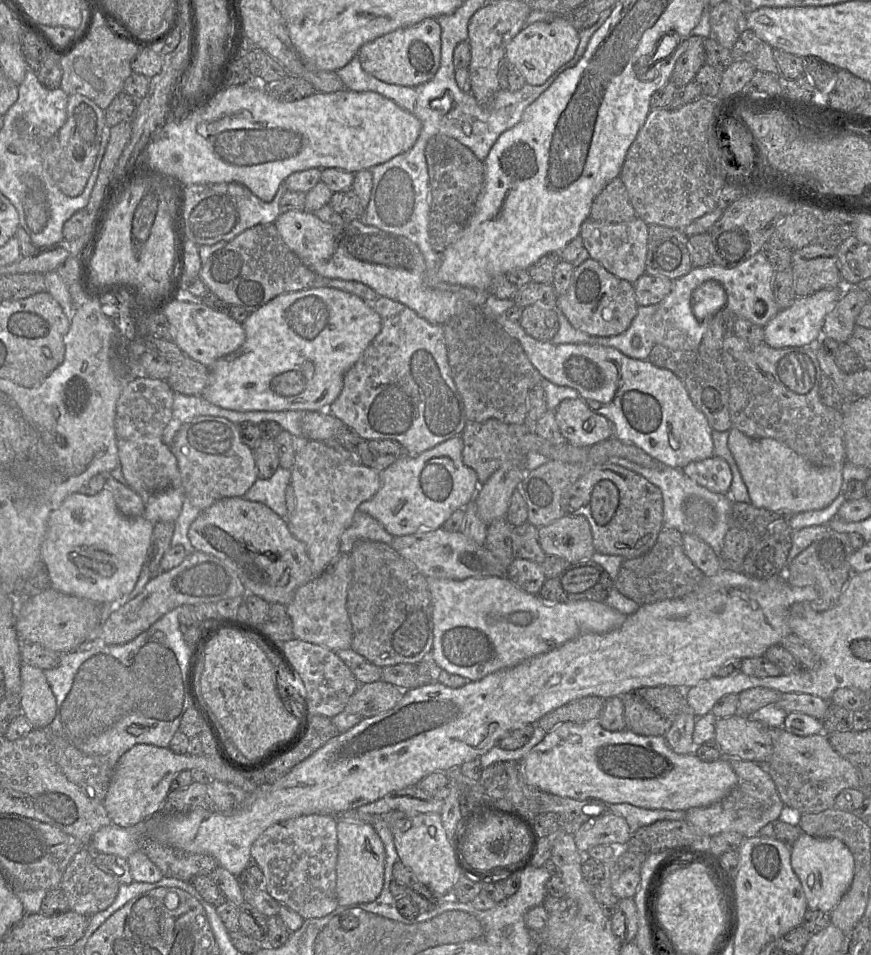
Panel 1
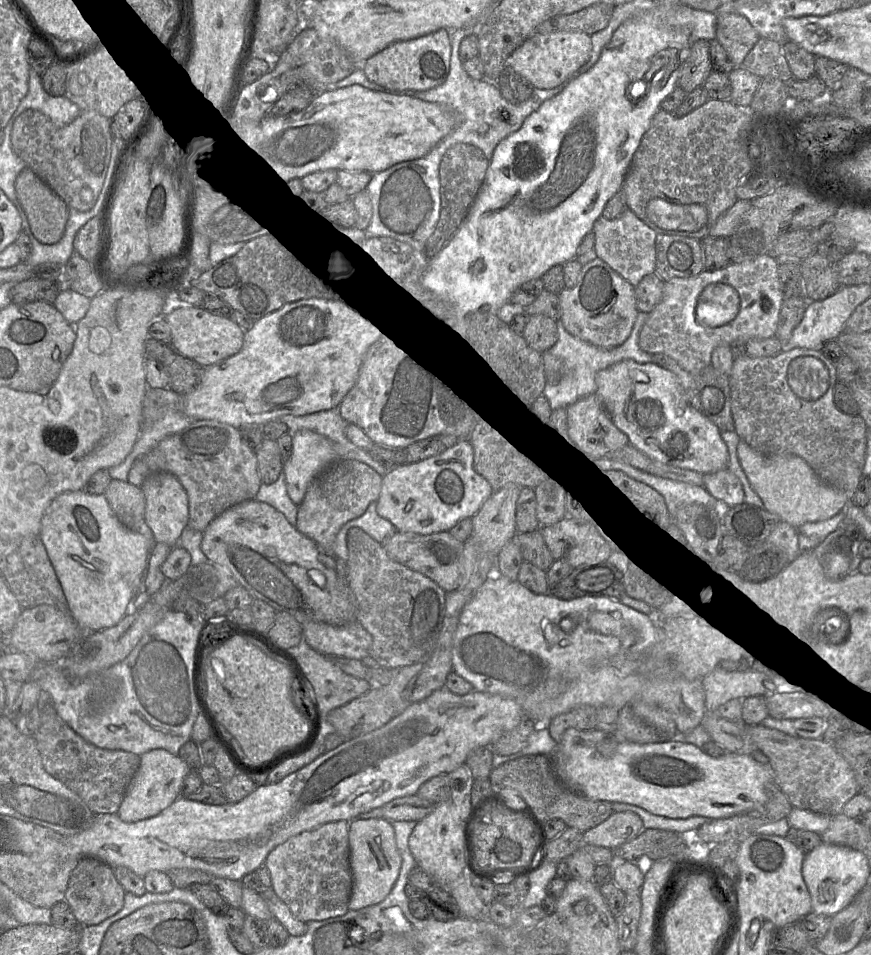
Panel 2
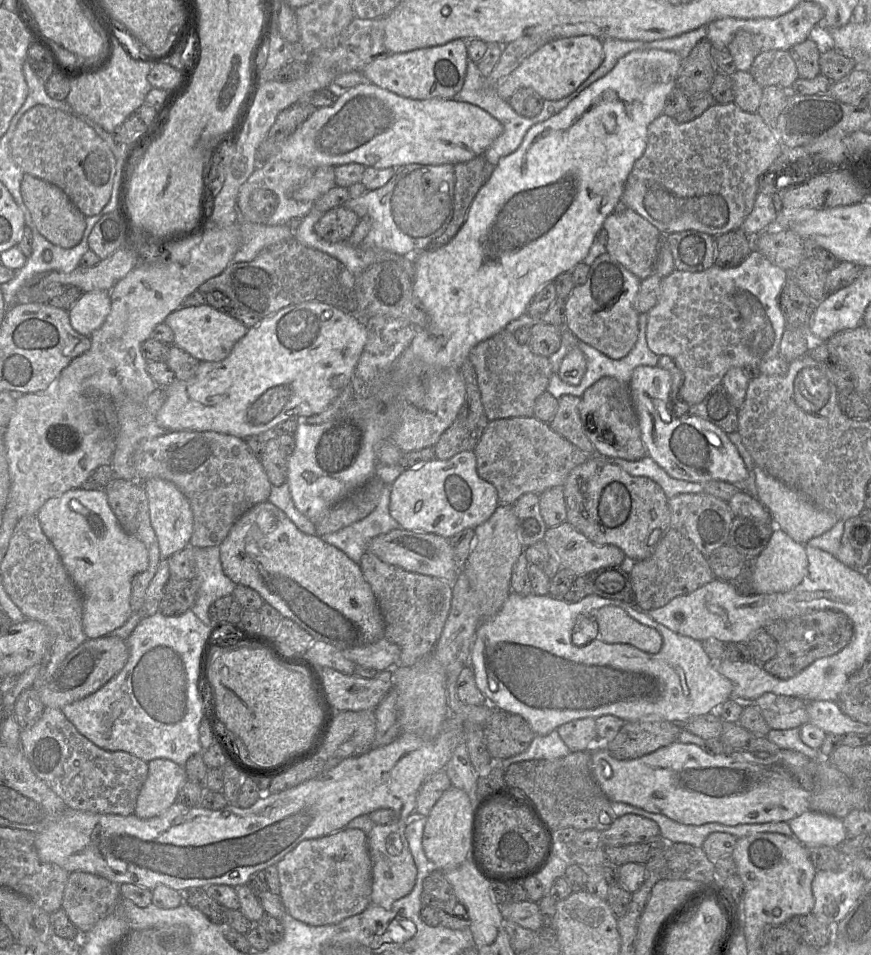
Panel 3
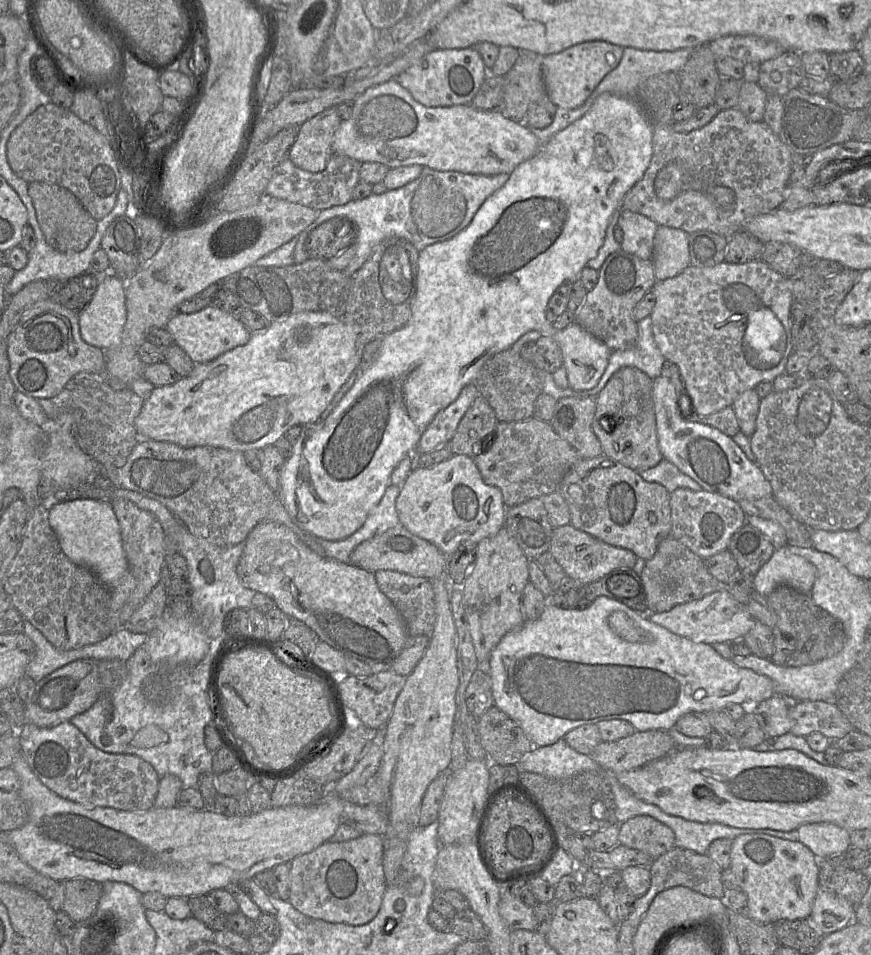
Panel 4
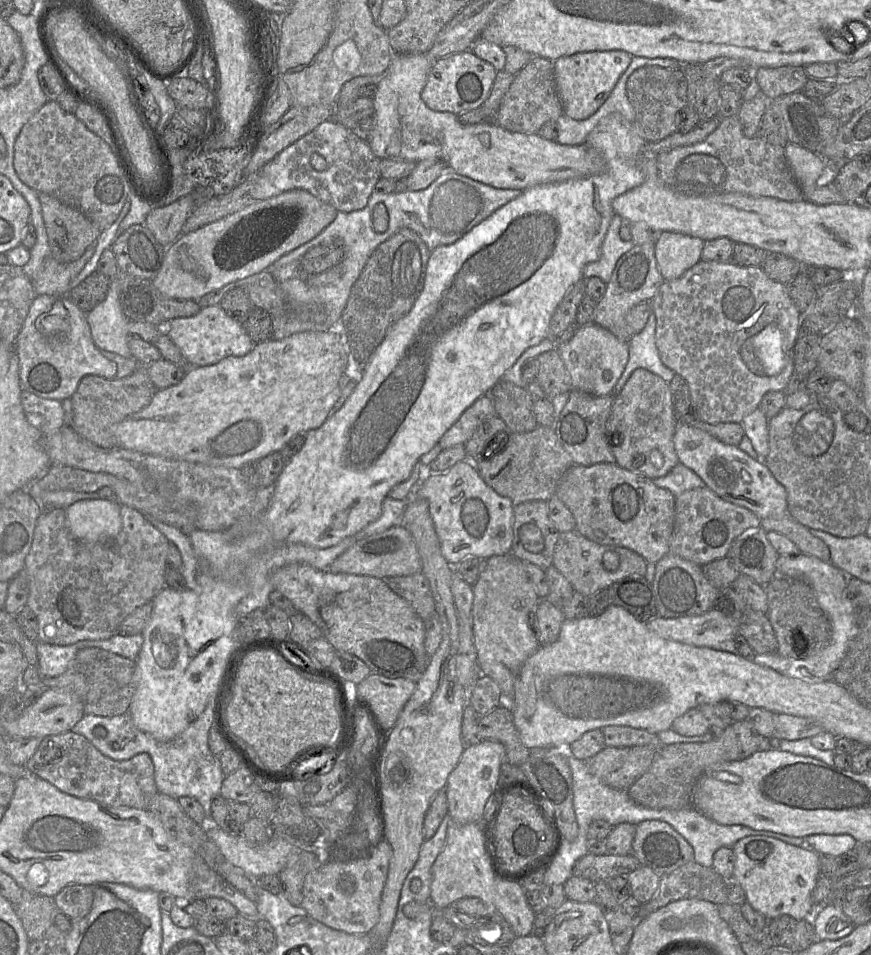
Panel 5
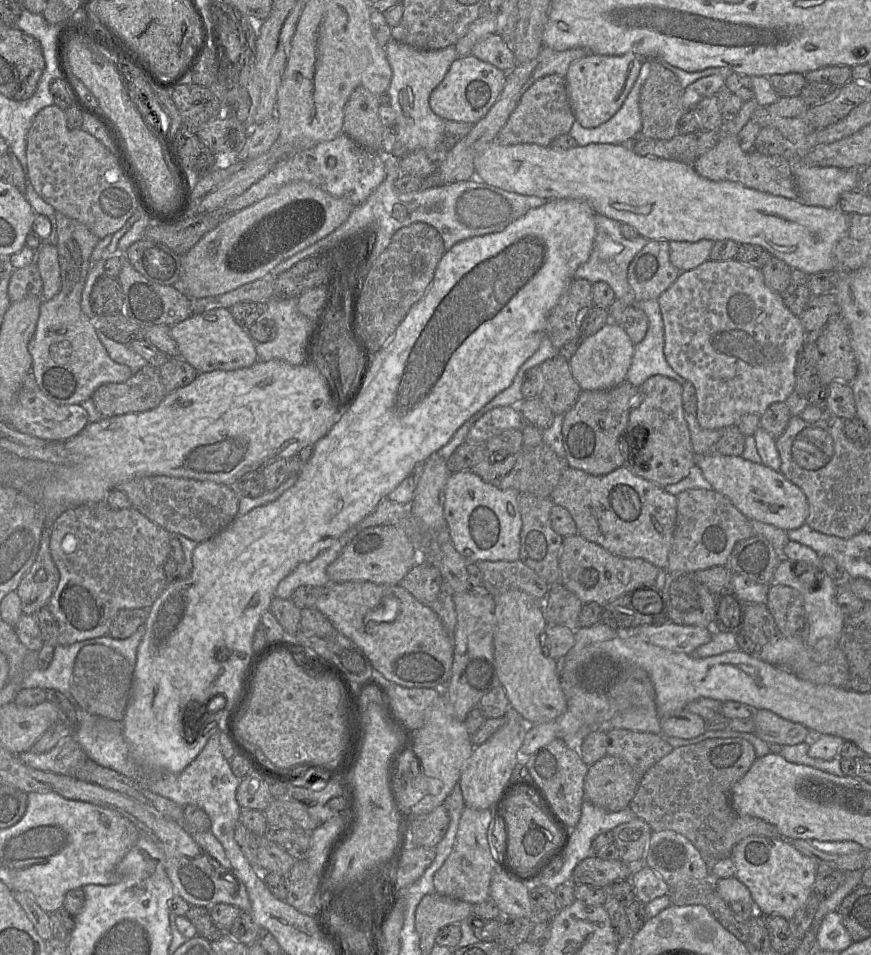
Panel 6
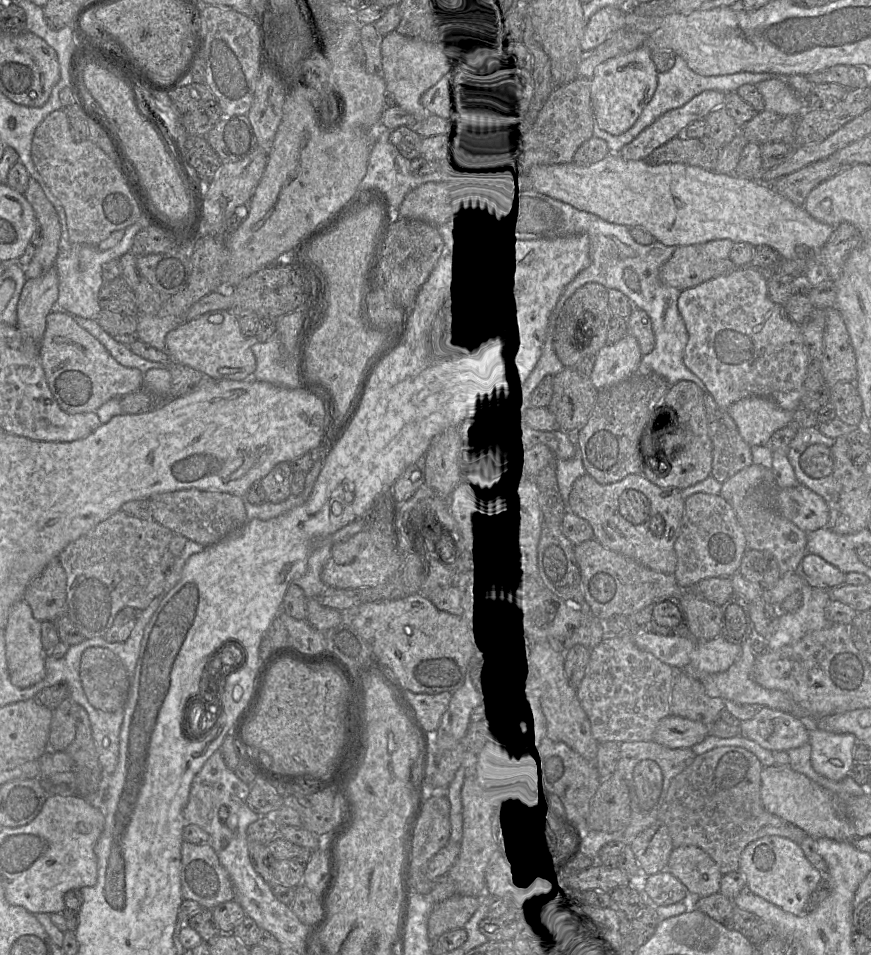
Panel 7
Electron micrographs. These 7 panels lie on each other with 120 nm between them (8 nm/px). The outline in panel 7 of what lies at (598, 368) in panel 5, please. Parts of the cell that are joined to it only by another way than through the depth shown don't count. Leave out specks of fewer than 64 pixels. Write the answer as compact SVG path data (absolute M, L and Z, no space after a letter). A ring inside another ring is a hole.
M629 333L615 344L606 344L595 356L589 380L598 389L604 389L625 380L637 372L642 354L637 339Z

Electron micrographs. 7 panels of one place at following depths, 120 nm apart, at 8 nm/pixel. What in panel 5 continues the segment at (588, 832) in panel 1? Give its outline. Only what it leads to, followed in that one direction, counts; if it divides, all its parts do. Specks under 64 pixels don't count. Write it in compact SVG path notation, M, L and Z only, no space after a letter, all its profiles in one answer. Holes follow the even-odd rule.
M658 820L636 825L631 853L641 866L652 869L660 877L694 861L692 846L669 824Z

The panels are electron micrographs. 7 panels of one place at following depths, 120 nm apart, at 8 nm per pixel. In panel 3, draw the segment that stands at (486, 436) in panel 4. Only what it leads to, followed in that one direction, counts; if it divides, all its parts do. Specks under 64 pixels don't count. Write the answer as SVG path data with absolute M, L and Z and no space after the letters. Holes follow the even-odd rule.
M467 360L459 368L463 376L466 399L454 422L433 447L435 459L446 460L464 451L474 451L490 422L485 414L476 372Z

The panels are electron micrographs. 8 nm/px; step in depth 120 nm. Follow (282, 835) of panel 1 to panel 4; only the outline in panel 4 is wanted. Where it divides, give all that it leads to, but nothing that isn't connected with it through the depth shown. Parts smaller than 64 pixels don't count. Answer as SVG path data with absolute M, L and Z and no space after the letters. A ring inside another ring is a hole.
M362 834L345 842L325 842L313 851L295 857L289 874L289 902L302 914L329 923L353 926L370 922L378 913L387 889L383 870L384 839L380 835Z

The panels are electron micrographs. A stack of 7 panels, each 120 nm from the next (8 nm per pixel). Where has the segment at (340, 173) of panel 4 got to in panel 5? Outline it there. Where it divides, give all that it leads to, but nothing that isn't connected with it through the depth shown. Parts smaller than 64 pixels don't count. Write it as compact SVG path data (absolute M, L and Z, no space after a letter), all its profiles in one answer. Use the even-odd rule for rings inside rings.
M333 119L320 123L315 129L301 137L282 150L273 160L264 165L259 171L257 182L250 190L253 201L268 199L294 189L308 191L320 201L331 205L337 211L351 212L364 208L374 191L376 183L381 178L381 159L374 155L367 141L360 133L353 132ZM314 154L322 155L327 161L326 171L317 171L311 165L310 159Z

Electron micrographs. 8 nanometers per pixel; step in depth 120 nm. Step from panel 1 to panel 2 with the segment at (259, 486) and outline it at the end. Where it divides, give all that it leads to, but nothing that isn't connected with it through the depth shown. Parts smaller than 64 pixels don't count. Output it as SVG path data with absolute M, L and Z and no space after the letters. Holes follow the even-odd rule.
M284 472L280 474L274 483L262 483L255 499L274 507L286 517L287 521L292 526L295 527L297 522L298 506L292 502L288 495Z

